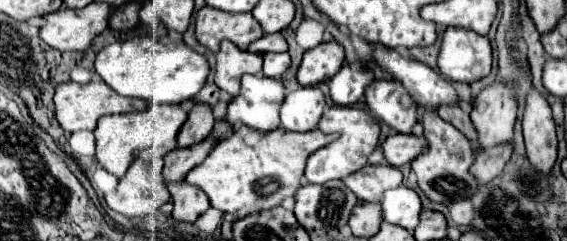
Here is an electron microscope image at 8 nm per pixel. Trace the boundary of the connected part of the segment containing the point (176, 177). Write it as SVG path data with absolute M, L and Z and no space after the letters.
M208 137L204 143L196 143L196 147L186 147L184 151L174 149L164 157L164 183L180 183L186 179L188 171L202 163L208 151L214 147L214 139Z

